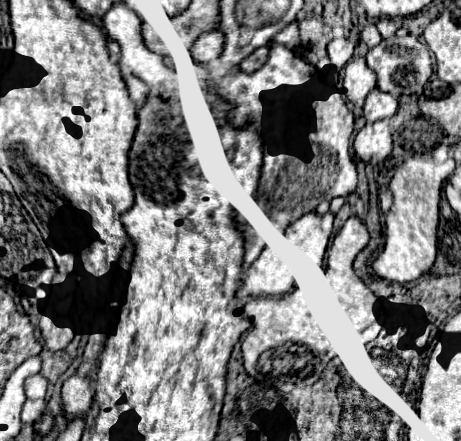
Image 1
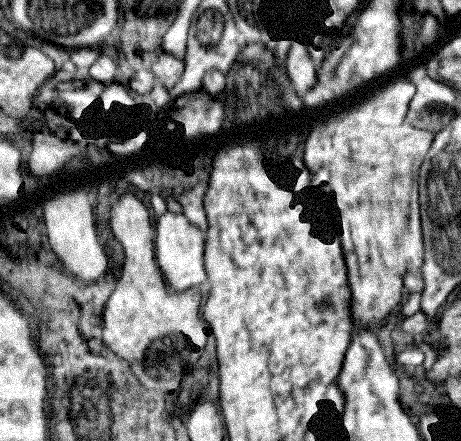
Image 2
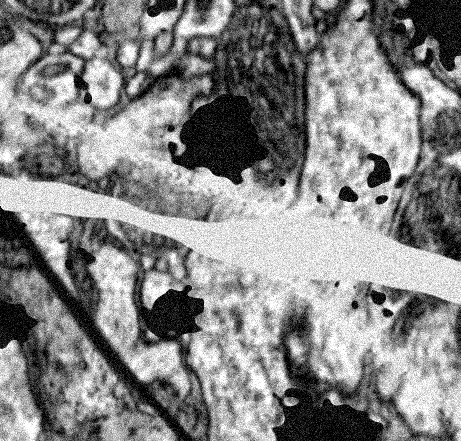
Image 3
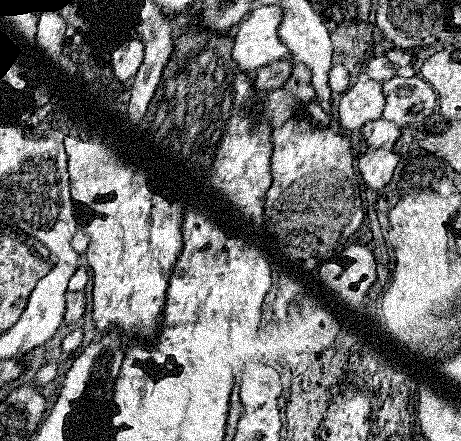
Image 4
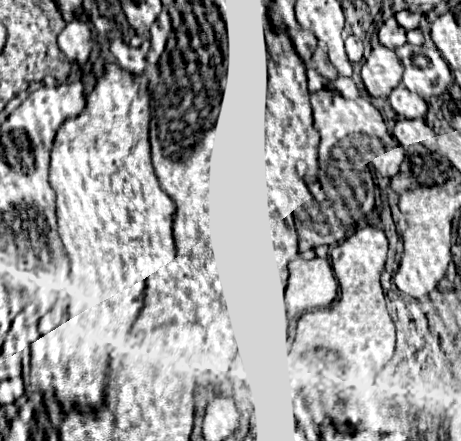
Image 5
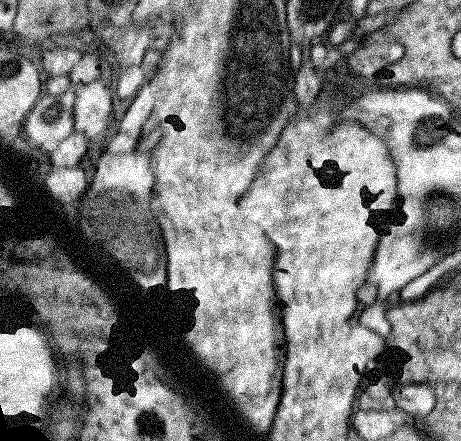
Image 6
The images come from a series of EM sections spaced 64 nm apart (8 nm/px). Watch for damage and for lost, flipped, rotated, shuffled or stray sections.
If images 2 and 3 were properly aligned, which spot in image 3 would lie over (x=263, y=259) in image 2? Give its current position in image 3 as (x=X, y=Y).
(x=237, y=315)

